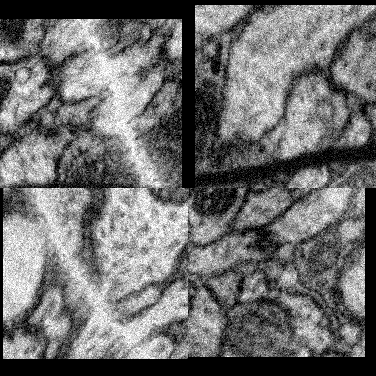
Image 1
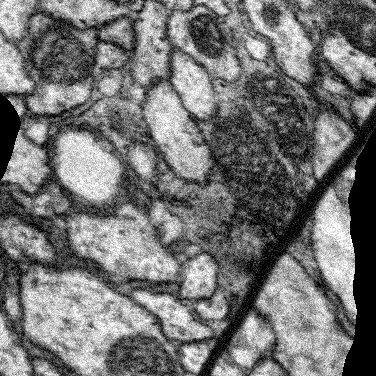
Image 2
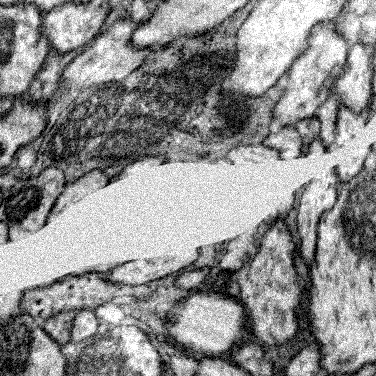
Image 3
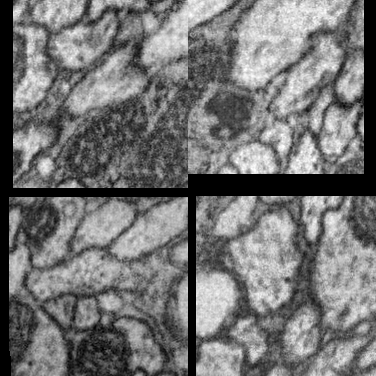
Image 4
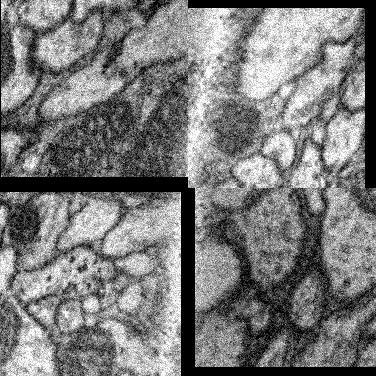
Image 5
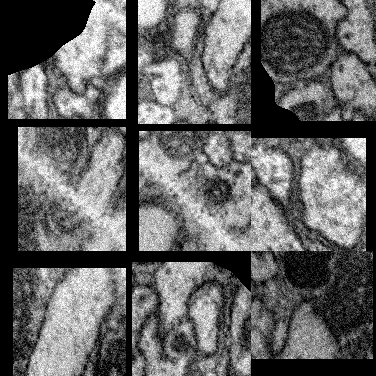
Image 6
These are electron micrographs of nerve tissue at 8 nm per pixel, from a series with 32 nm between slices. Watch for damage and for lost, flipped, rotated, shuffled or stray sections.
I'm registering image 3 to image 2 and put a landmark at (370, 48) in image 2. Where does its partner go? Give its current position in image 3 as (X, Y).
(6, 38)

